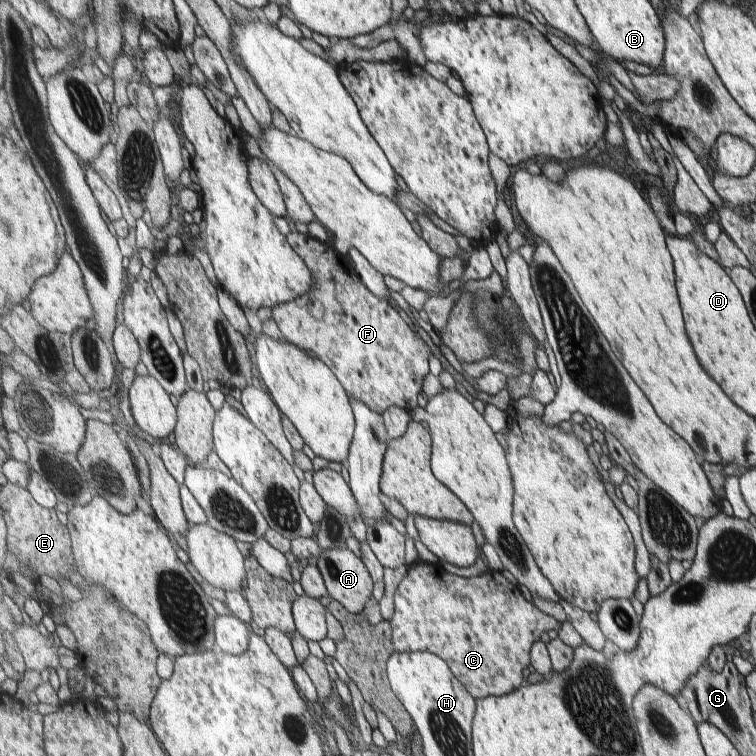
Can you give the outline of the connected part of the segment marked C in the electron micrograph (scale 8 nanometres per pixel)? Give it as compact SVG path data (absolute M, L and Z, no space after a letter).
M419 561L411 566L399 582L393 596L395 610L391 620L395 651L431 651L449 663L457 678L478 700L501 696L517 690L528 680L523 679L525 668L532 664L532 648L547 630L559 630L561 623L543 614L528 602L518 584L505 572L487 570L482 575L465 578L447 573L440 564Z

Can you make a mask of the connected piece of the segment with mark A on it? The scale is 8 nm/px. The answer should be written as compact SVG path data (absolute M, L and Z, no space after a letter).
M347 547L326 549L318 557L330 596L359 616L373 596L373 575L363 558Z

